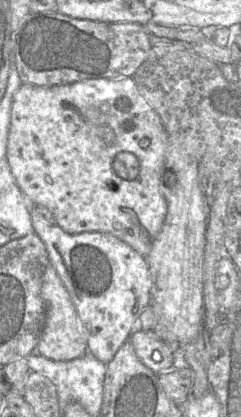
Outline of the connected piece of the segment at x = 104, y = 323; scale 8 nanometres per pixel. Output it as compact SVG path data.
M29 204L29 207L33 230L44 243L50 264L55 269L71 299L89 353L102 363L109 363L129 339L131 333L141 331L135 330L136 322L142 311L150 306L152 282L146 258L126 242L109 233L67 233L39 214L35 210L37 206Z

